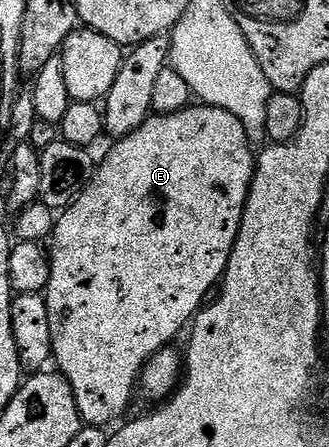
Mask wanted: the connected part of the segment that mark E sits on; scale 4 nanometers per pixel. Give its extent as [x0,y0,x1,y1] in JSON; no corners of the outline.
[45,105,257,429]

